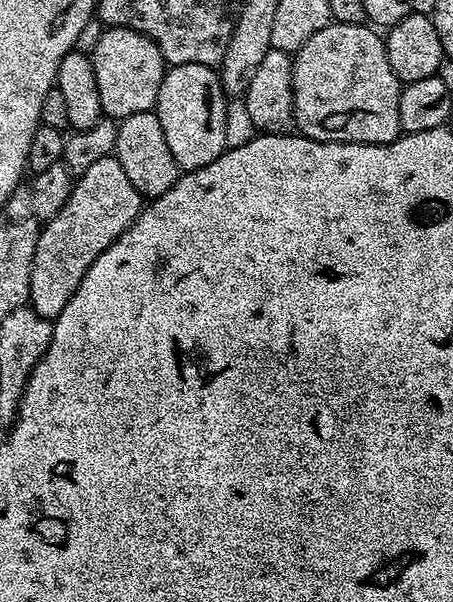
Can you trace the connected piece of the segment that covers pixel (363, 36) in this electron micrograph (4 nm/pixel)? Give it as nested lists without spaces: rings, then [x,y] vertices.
[[[370,24],[325,26],[305,39],[291,62],[295,129],[314,141],[387,145],[401,135],[401,82],[389,67],[387,42]]]

